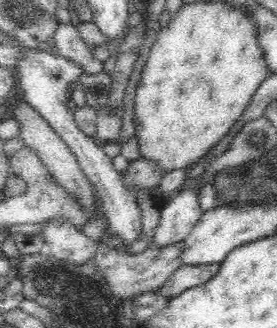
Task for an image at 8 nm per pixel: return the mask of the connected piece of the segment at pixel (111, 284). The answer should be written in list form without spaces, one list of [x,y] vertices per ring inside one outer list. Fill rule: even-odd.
[[[182,241],[170,246],[149,246],[143,252],[137,254],[122,253],[116,249],[106,247],[105,242],[97,243],[97,251],[94,258],[96,268],[102,276],[106,277],[106,285],[110,292],[121,299],[131,299],[143,292],[159,289],[172,273],[182,264]]]

